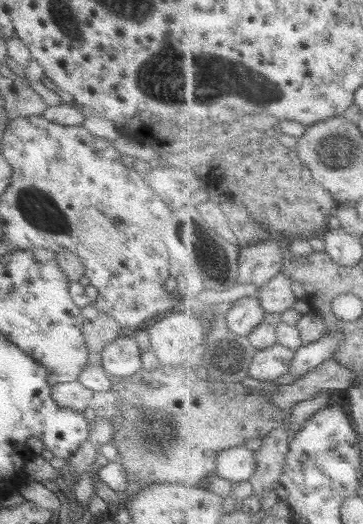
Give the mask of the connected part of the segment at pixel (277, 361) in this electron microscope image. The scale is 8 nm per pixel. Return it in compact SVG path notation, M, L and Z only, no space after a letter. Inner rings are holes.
M283 344L258 350L249 371L250 377L268 384L287 375L292 370L297 352Z

